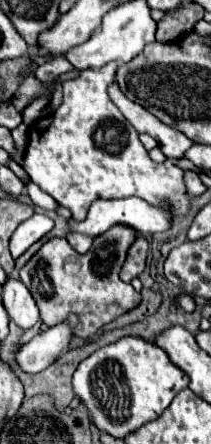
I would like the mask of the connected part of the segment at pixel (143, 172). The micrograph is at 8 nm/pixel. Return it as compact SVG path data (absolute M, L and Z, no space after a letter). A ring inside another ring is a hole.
M109 62L99 70L83 70L79 78L63 82L61 106L53 114L39 118L29 126L29 142L27 154L23 156L23 168L31 176L31 182L35 182L43 192L51 194L59 202L59 206L71 210L71 216L75 220L85 220L87 210L95 200L115 200L125 196L139 196L151 204L167 200L173 208L173 218L177 220L185 216L189 210L189 200L185 196L183 184L183 170L177 168L173 160L165 160L161 164L153 162L145 146L141 144L135 128L127 124L125 116L109 100L107 86L115 80L117 68L119 64Z

